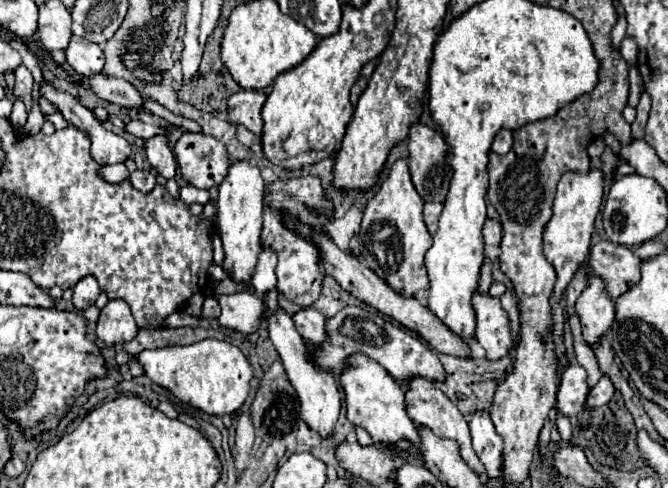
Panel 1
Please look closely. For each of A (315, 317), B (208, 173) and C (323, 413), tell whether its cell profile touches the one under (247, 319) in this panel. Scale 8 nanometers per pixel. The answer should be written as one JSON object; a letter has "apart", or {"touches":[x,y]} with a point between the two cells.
{"A":"apart","B":"apart","C":{"touches":[264,306]}}

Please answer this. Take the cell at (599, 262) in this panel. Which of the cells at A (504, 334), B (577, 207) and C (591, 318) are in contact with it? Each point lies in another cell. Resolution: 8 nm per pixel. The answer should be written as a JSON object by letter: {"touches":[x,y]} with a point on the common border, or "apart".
{"A":"apart","B":{"touches":[588,252]},"C":{"touches":[604,285]}}

